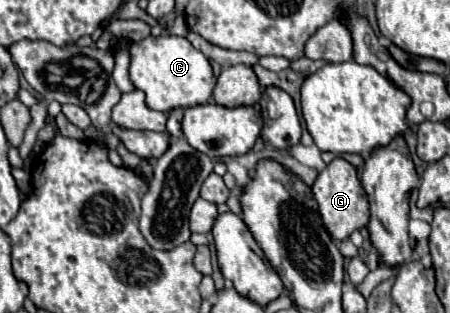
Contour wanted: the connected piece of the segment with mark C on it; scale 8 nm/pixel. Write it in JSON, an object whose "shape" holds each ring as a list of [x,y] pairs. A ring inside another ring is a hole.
{"shape":[[[159,35],[145,37],[129,47],[129,79],[131,83],[145,93],[145,105],[155,111],[169,113],[175,107],[193,107],[207,103],[215,89],[213,69],[207,57],[197,51],[185,37],[177,35]]]}

